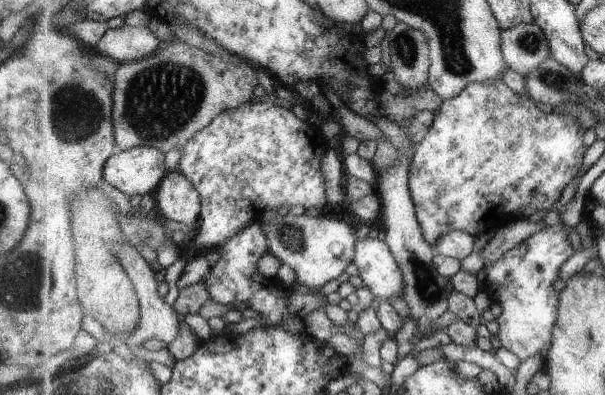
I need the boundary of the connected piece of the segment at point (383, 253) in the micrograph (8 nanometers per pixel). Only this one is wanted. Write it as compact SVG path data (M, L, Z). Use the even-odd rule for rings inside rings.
M379 238L357 239L354 262L358 269L358 276L361 278L363 285L367 287L375 296L382 299L395 298L400 296L404 300L405 283L402 269L391 252L390 245Z

